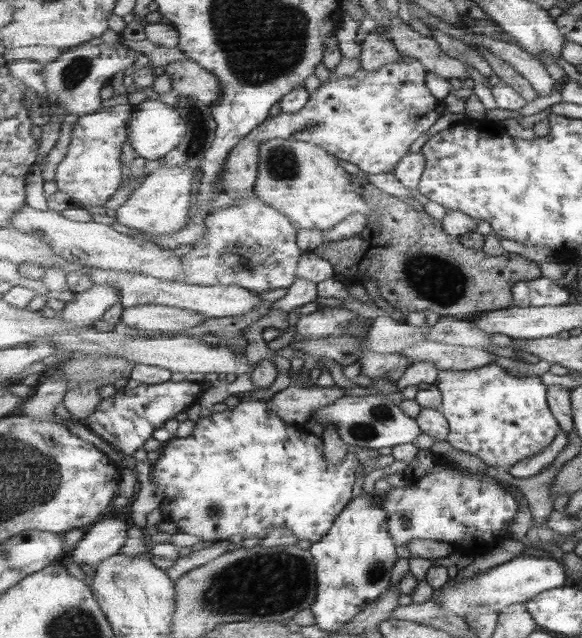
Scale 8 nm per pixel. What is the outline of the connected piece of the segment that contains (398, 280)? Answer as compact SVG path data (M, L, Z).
M361 174L353 176L353 181L358 194L362 195L380 215L378 221L367 219L367 227L359 234L330 242L329 246L321 244L311 255L329 260L337 268L335 275L342 274L350 283L361 283L362 279L369 275L374 277L381 297L397 311L405 313L430 309L441 317L451 316L469 320L478 317L484 311L497 311L513 306L512 287L518 281L543 277L537 262L513 252L505 251L499 256L491 256L481 249L467 248L461 244L457 236L451 236L446 232L442 220L434 219L423 209L414 209L407 202L384 193Z

